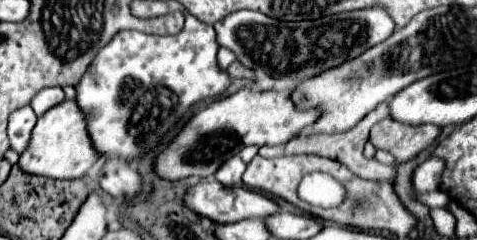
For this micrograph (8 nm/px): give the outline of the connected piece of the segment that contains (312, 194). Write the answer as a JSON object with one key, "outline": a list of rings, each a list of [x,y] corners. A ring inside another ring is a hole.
{"outline":[[[311,172],[299,184],[299,198],[321,208],[339,206],[345,200],[341,194],[341,182],[325,172]]]}

